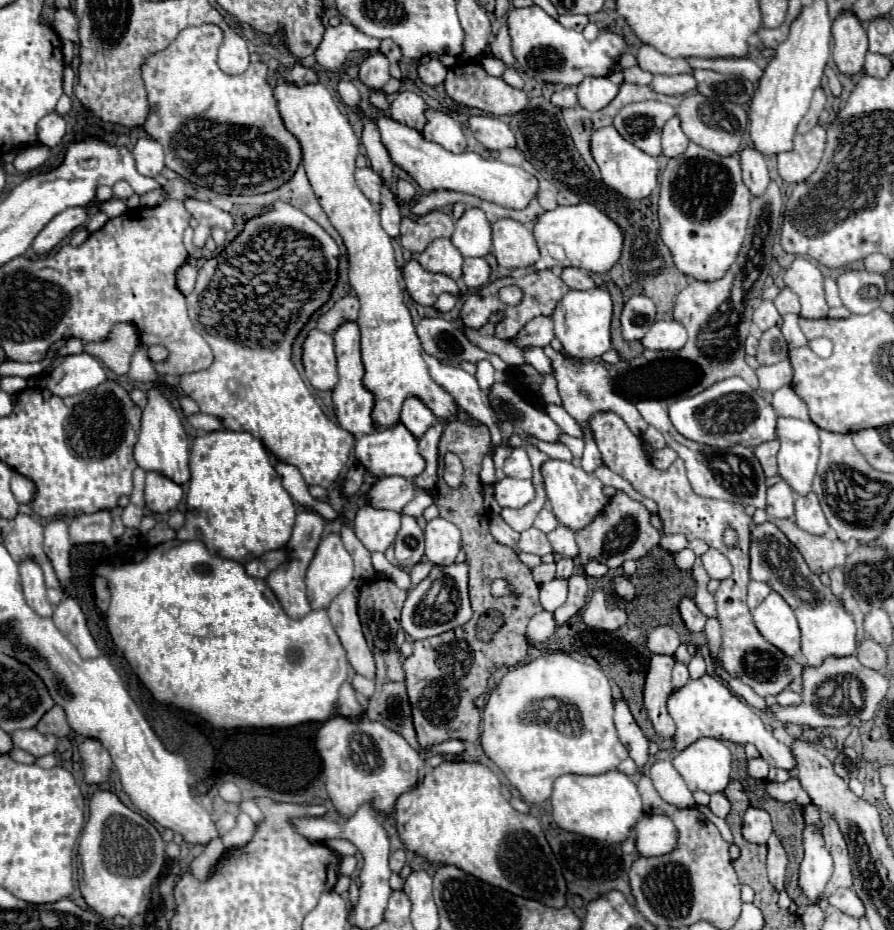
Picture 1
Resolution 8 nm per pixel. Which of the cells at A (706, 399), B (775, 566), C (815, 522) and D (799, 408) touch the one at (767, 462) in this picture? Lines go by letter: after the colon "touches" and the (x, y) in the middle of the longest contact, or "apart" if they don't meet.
A: touches (765, 442)
B: apart
C: apart
D: apart

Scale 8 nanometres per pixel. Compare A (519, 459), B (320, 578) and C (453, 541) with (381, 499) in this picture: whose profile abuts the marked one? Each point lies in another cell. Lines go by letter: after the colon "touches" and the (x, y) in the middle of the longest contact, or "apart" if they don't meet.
A: apart
B: apart
C: apart

